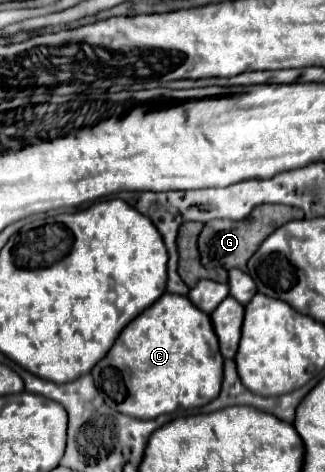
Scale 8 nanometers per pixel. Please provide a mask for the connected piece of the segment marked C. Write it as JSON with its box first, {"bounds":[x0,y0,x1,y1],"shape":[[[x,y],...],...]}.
{"bounds":[91,292,223,420],"shape":[[[165,292],[163,298],[123,328],[113,348],[101,362],[95,364],[91,374],[97,390],[103,394],[103,400],[131,418],[151,420],[161,414],[205,406],[219,396],[223,382],[223,356],[219,354],[219,342],[211,326],[211,316],[203,314],[193,302],[189,302],[187,296]]]}

